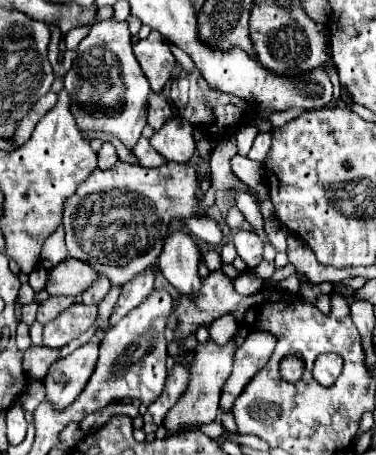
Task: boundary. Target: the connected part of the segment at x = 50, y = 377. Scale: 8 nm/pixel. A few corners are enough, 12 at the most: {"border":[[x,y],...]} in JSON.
{"border":[[109,327],[49,367],[47,399],[71,405],[95,369]]}

